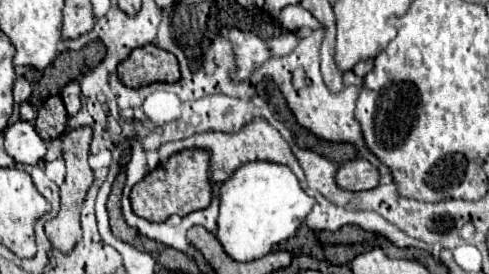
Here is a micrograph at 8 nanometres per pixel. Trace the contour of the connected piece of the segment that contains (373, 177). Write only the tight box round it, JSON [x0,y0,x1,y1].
[337,159,379,191]

